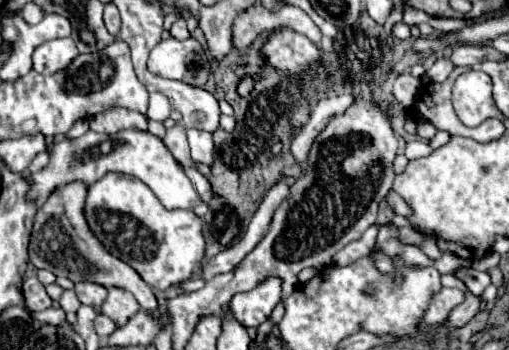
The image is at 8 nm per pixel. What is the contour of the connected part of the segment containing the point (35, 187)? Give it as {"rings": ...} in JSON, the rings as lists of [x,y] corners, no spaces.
{"rings":[[[121,130],[117,134],[99,134],[99,132],[85,132],[81,138],[71,138],[55,144],[49,150],[49,164],[39,172],[23,174],[29,182],[27,200],[35,204],[43,204],[59,186],[67,186],[67,182],[83,182],[85,186],[97,182],[107,172],[119,172],[139,178],[147,184],[161,204],[169,210],[173,208],[195,208],[199,202],[199,194],[183,174],[179,162],[167,150],[161,138],[141,132],[141,130]]]}

